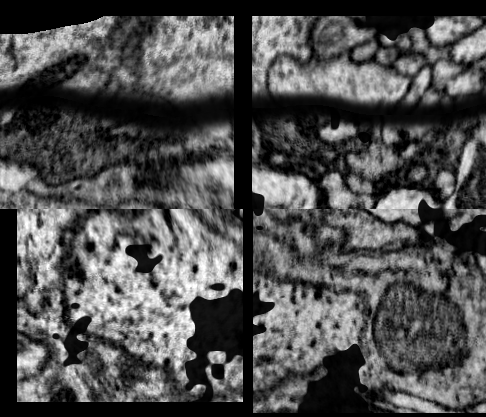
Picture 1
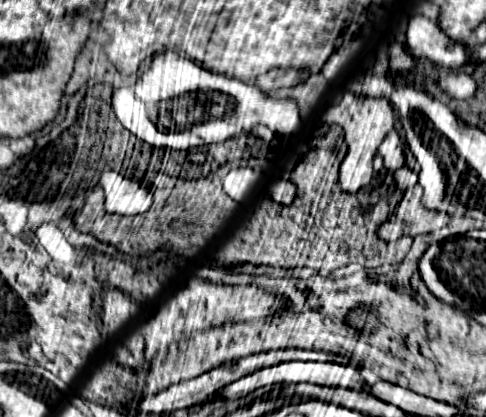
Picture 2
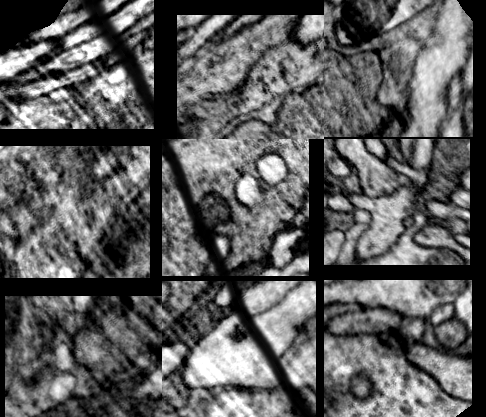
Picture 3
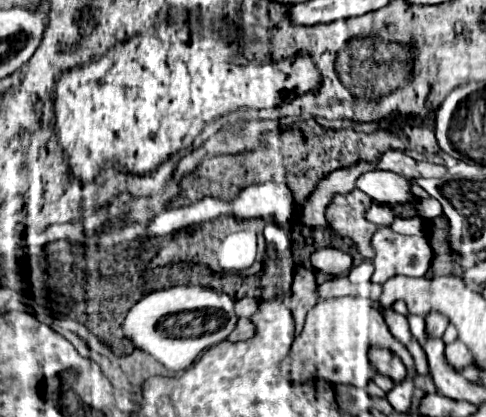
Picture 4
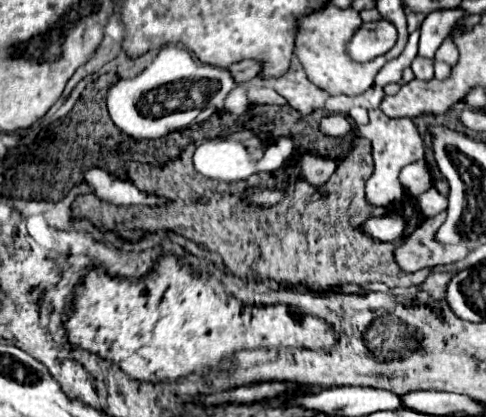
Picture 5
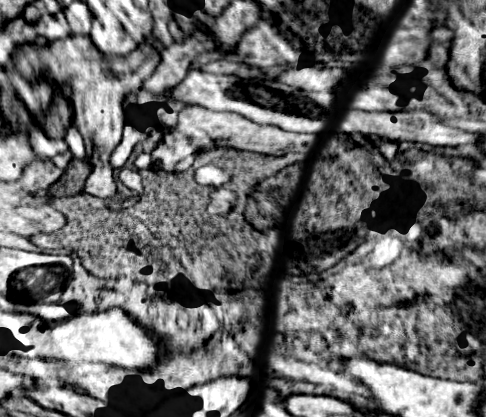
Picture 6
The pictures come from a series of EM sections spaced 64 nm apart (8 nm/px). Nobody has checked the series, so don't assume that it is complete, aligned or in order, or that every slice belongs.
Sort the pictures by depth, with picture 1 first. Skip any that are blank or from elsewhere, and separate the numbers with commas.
1, 4, 5, 2, 3, 6

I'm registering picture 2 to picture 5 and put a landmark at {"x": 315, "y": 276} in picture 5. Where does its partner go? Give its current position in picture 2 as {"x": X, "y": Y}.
{"x": 297, "y": 259}

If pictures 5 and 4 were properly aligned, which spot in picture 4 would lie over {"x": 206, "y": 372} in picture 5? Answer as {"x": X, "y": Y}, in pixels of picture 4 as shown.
{"x": 198, "y": 51}

